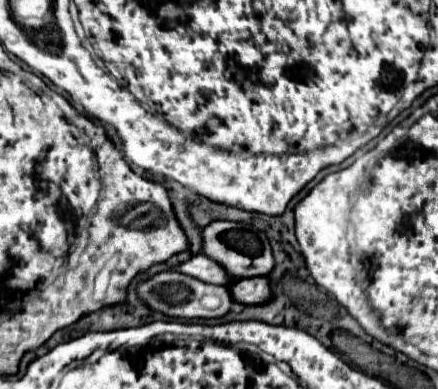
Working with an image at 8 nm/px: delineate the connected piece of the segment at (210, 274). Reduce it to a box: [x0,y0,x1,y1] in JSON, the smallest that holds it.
[178,254,234,286]

